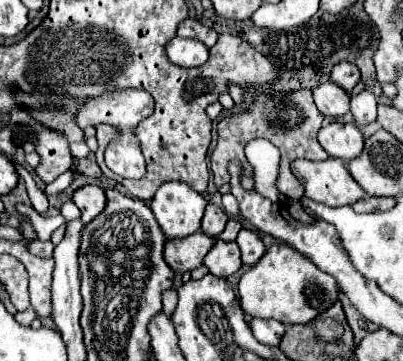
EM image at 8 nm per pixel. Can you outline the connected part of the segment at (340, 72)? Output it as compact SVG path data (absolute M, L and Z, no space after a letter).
M347 61L337 63L331 71L331 81L341 85L345 91L351 93L351 89L361 81L361 73L359 73L357 65L353 65L353 63L347 63Z

